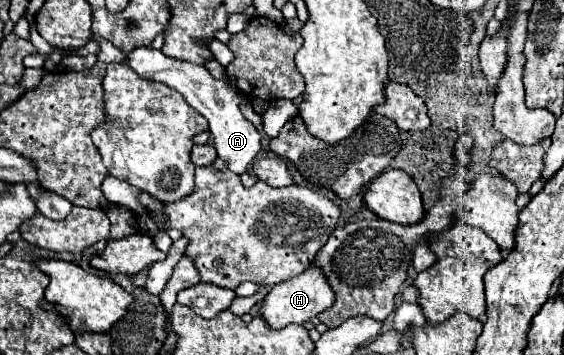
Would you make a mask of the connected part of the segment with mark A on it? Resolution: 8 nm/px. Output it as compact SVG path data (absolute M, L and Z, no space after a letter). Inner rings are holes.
M151 47L133 49L133 53L127 55L127 65L133 71L137 71L143 79L163 83L163 85L175 89L177 93L181 93L183 99L209 121L209 133L215 139L217 155L227 161L227 165L233 173L241 175L247 171L249 163L255 159L255 155L261 149L261 135L253 127L253 123L247 121L243 117L243 113L239 111L243 97L241 97L241 93L237 93L237 89L233 89L233 85L229 85L227 79L217 81L211 77L211 73L205 67L187 65L185 61L173 61L171 57L165 57L159 49L151 49Z

